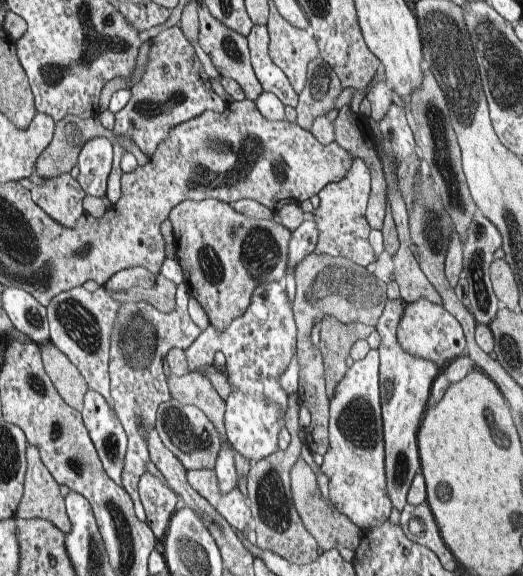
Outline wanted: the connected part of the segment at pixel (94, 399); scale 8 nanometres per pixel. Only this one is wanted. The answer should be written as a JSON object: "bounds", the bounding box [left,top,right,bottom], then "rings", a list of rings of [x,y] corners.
{"bounds":[82,390,127,486],"rings":[[[89,390],[82,409],[83,420],[98,449],[108,476],[122,486],[122,468],[127,451],[127,434],[110,404],[99,392]]]}

